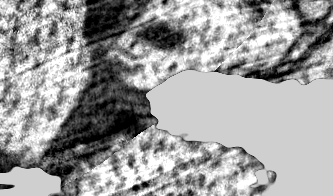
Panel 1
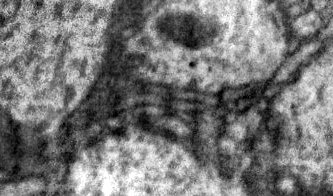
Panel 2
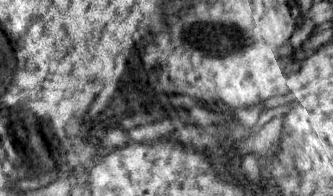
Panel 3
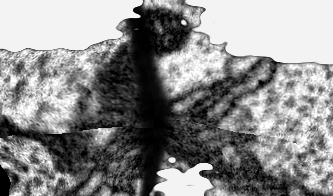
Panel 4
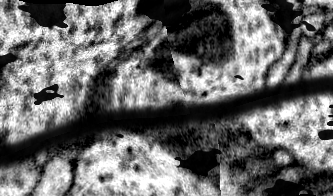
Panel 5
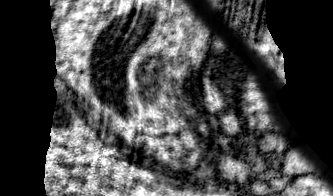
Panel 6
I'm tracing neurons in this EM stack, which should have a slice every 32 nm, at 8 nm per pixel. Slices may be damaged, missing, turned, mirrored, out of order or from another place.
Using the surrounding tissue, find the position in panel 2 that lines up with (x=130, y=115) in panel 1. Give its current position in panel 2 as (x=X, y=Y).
(x=145, y=104)

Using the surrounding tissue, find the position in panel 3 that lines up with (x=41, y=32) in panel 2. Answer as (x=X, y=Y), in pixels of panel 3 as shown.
(x=70, y=37)

